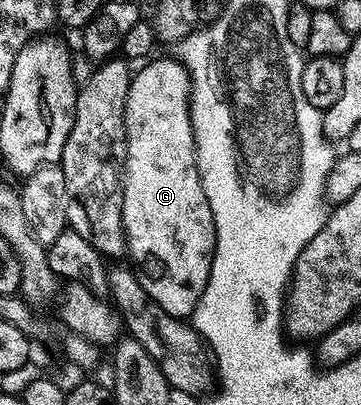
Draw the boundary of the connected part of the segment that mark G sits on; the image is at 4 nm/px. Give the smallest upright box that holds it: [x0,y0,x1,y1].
[123,59,217,319]

